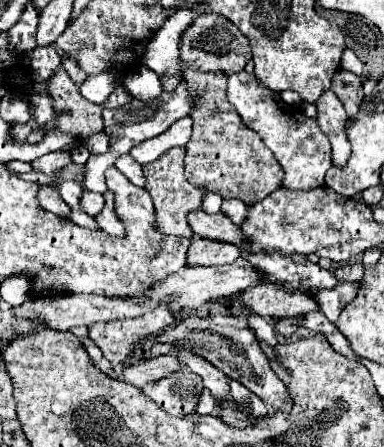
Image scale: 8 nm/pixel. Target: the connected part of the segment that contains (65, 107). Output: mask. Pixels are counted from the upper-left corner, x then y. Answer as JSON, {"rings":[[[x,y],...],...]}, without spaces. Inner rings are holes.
{"rings":[[[63,69],[51,77],[47,91],[53,97],[55,111],[59,113],[57,127],[61,131],[73,133],[81,139],[101,131],[101,107],[83,99]]]}

